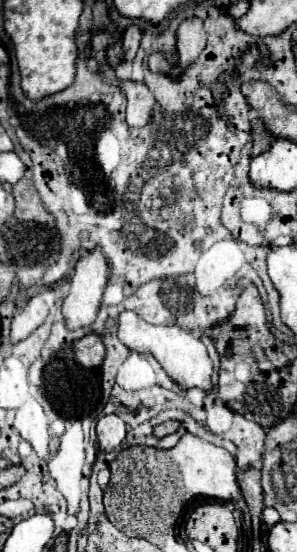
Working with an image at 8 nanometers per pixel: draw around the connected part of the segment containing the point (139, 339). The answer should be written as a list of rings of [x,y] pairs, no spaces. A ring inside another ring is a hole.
[[[124,310],[120,314],[120,326],[118,326],[118,338],[134,352],[140,354],[152,354],[160,366],[166,370],[166,374],[184,390],[188,388],[200,388],[204,392],[212,390],[210,374],[212,374],[212,360],[206,352],[206,346],[200,338],[192,336],[188,330],[180,326],[154,326],[142,320],[138,314]]]

